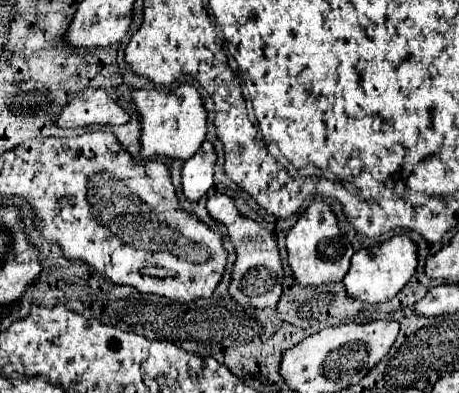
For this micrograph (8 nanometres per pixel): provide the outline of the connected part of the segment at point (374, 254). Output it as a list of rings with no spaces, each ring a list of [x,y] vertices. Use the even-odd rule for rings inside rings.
[[[394,236],[380,246],[358,250],[352,256],[350,270],[344,276],[346,294],[364,304],[380,304],[392,300],[416,272],[416,244],[408,236]]]

